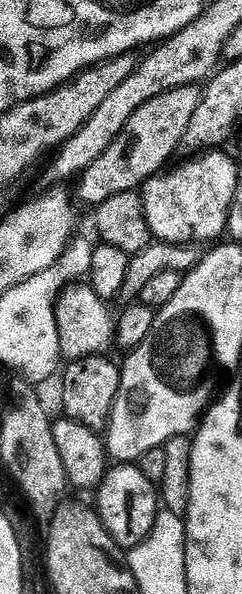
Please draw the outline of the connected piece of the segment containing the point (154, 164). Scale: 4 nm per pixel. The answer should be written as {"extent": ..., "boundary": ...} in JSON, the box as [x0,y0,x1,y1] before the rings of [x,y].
{"extent":[79,85,203,205],"boundary":[[[198,85],[177,87],[168,93],[160,93],[160,97],[152,97],[132,117],[128,117],[128,125],[96,157],[89,167],[81,174],[79,195],[86,203],[97,205],[106,203],[116,193],[128,193],[138,191],[143,183],[153,179],[163,170],[162,167],[174,154],[179,154],[182,138],[188,131],[192,117],[202,101],[203,88]]]}

